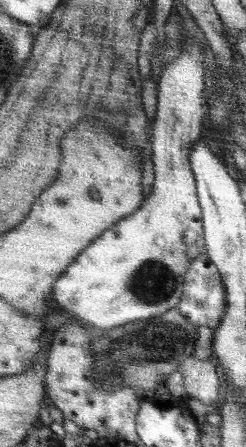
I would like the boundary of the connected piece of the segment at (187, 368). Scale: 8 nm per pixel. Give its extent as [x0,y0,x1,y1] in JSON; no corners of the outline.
[177,357,223,404]

